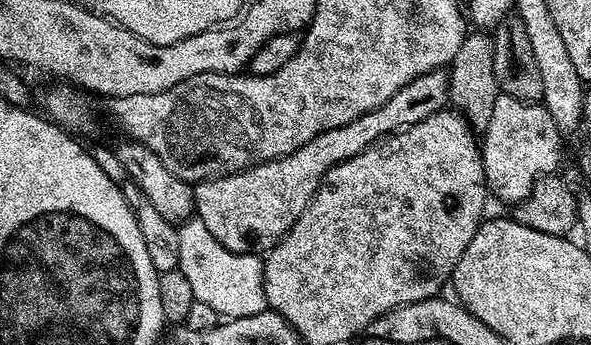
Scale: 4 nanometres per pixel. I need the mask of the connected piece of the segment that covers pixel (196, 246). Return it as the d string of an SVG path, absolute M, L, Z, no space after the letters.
M197 217L190 218L183 222L178 228L179 234L179 256L178 268L181 273L187 276L188 283L191 284L193 297L196 301L213 307L223 318L246 318L248 315L265 312L268 307L267 296L264 295L263 267L265 262L259 254L234 253L228 251L208 227L204 226L204 221Z

